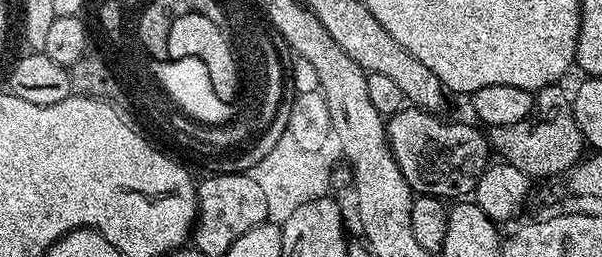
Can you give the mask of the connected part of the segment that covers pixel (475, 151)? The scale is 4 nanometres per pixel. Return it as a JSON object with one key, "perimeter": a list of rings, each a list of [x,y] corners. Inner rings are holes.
{"perimeter":[[[404,106],[386,120],[387,137],[397,165],[416,196],[433,195],[444,201],[455,201],[470,196],[477,181],[481,181],[487,167],[491,166],[491,141],[478,126],[446,123],[439,118],[443,117],[422,111],[420,107]]]}

